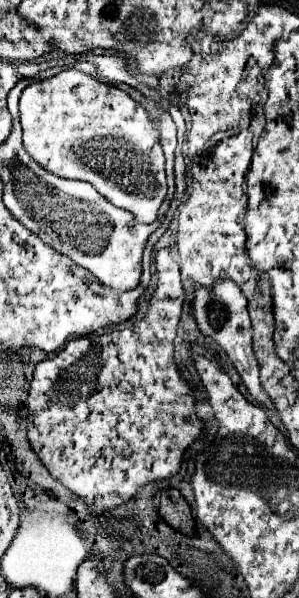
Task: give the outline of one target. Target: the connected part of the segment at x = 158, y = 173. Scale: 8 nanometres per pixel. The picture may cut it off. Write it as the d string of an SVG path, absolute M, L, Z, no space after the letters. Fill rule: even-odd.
M64 69L64 71L60 71L60 73L54 75L54 77L48 77L48 79L42 79L42 81L34 81L34 83L30 83L24 91L26 91L26 93L22 93L22 97L20 97L20 123L22 123L22 131L24 131L24 149L28 151L30 157L34 157L44 169L52 171L52 173L58 175L58 177L88 181L88 183L94 185L96 191L98 191L100 195L104 195L112 205L132 211L134 217L136 217L140 223L152 223L152 221L156 221L158 207L160 207L160 203L162 203L164 197L166 197L164 153L162 153L162 147L160 147L160 143L158 143L158 131L156 131L156 129L152 127L152 123L148 121L148 113L146 113L146 109L144 109L140 103L136 103L128 93L120 91L118 87L114 87L114 85L110 85L110 83L104 83L104 81L100 81L100 79L94 79L91 75L75 69Z

